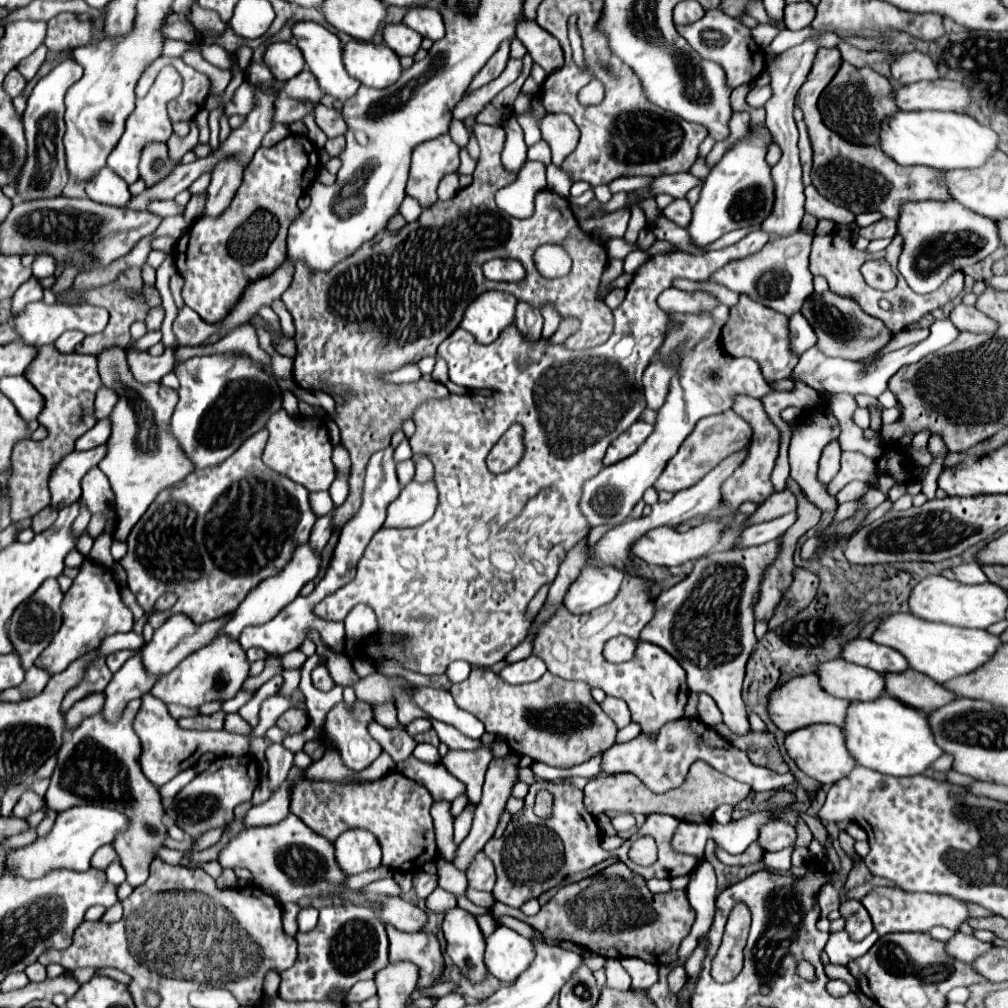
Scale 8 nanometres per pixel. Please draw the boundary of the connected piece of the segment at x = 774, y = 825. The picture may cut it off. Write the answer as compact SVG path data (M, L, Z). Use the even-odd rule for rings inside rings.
M784 819L768 821L766 825L760 827L758 835L758 843L764 851L780 851L786 847L794 847L796 839L798 839L796 827Z

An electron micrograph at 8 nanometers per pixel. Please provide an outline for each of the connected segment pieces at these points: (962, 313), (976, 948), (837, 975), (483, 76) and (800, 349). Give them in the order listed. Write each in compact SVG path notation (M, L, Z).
M958 305L954 307L952 315L952 323L960 329L960 331L994 331L996 323L992 319L988 319L986 315L982 315L976 307L966 307L966 305Z
M954 933L948 941L946 941L946 949L948 955L952 955L954 959L960 959L964 963L970 963L972 959L976 959L978 955L982 955L984 951L988 951L992 945L990 943L982 943L980 939L976 939L974 935L964 935L964 933Z
M826 965L824 967L824 971L826 971L826 975L830 977L830 979L842 979L842 981L846 981L850 987L852 987L852 991L856 991L858 989L858 985L856 985L856 979L852 977L852 973L848 971L848 967L840 967L840 965Z
M502 43L500 49L498 49L498 51L486 61L486 65L476 73L476 77L472 79L472 83L470 83L470 87L468 87L468 91L466 91L464 95L470 95L470 91L476 91L478 87L494 81L494 79L504 71L508 59L510 59L510 43Z
M800 311L790 317L790 341L796 353L804 353L816 343L816 335L812 327L808 327L808 321L804 321L804 315L800 315Z

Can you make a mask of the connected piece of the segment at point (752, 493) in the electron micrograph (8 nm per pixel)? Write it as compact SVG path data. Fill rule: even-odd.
M737 395L734 398L732 409L738 415L742 415L744 419L748 419L748 423L752 423L754 437L752 437L752 443L748 447L748 455L746 455L744 465L740 465L720 487L720 493L722 493L720 507L710 511L708 515L704 515L708 519L720 519L726 515L734 515L742 503L746 503L746 501L764 503L774 493L774 485L770 481L770 475L772 475L772 469L774 469L776 459L778 459L778 429L772 425L768 415L764 413L762 401L758 401L758 399L746 395Z

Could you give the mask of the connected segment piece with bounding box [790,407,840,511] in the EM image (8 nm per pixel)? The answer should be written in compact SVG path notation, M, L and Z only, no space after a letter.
M826 407L826 413L820 411L820 409L814 409L810 415L808 415L808 421L804 421L793 433L790 439L790 477L796 479L796 483L802 487L804 495L816 505L820 507L822 511L832 511L838 507L836 503L836 497L830 497L826 493L826 485L822 485L818 479L816 479L816 471L818 471L818 461L820 461L820 455L824 451L824 447L838 439L840 437L840 423L838 419L834 417L832 409Z

